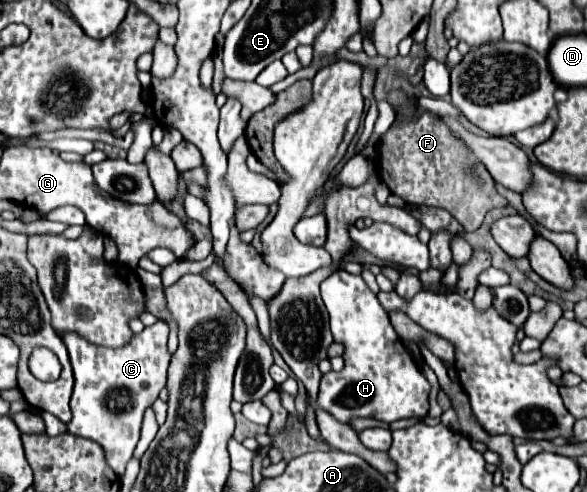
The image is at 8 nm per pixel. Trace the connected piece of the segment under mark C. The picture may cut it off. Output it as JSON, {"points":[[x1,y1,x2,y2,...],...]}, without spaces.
{"points":[[158,319,118,349,92,345,78,333,62,333,60,337,70,353,76,379,70,399,72,419,66,425,68,433,100,443,106,451,108,465,116,475,124,475,124,467,140,439,142,415,158,399,160,389,166,385,166,369,170,363,170,353,166,349,168,325]]}

